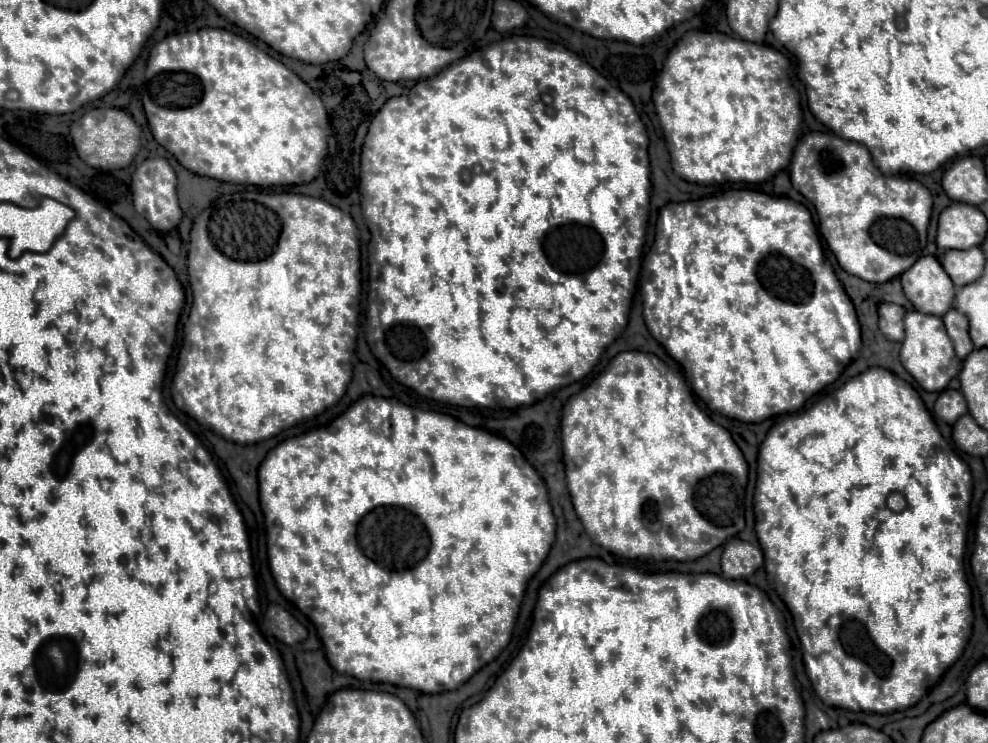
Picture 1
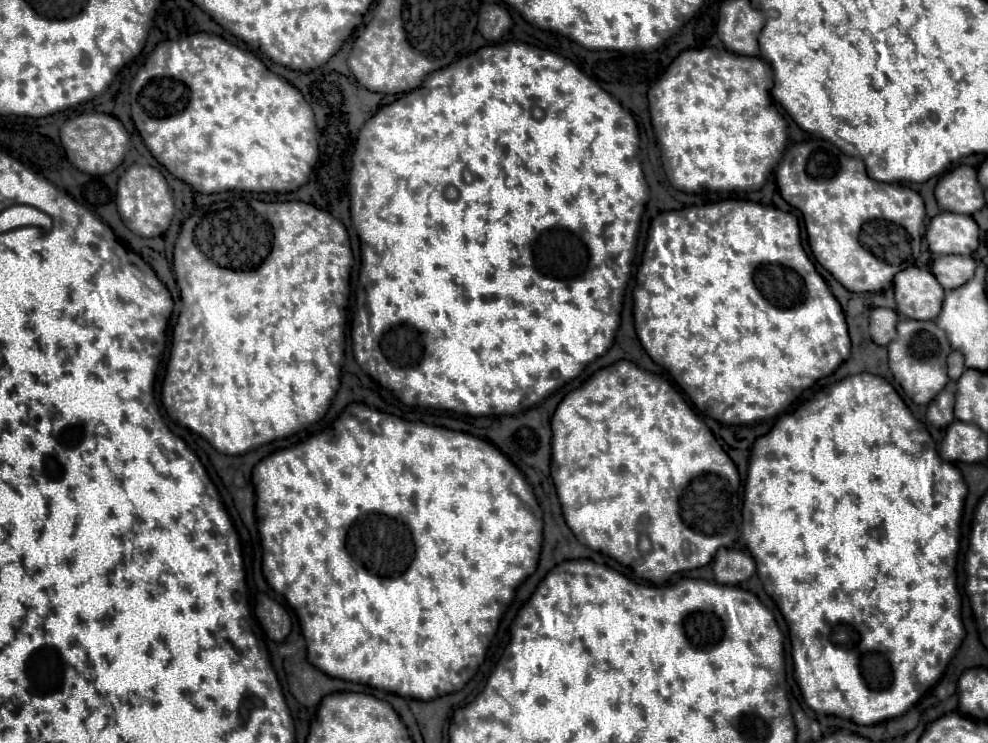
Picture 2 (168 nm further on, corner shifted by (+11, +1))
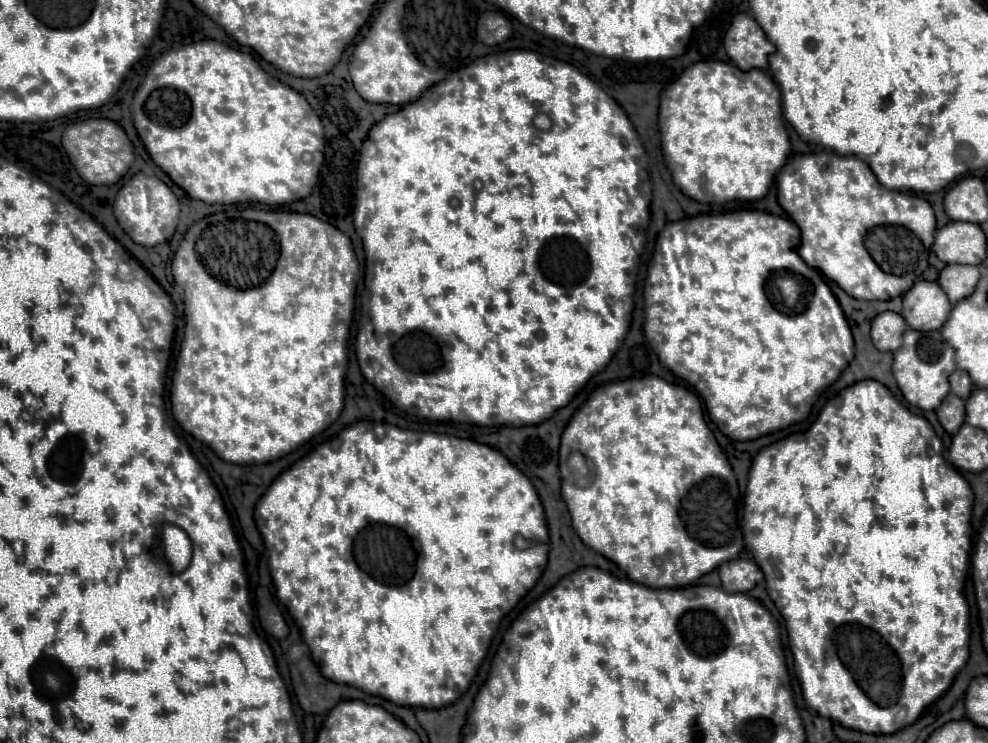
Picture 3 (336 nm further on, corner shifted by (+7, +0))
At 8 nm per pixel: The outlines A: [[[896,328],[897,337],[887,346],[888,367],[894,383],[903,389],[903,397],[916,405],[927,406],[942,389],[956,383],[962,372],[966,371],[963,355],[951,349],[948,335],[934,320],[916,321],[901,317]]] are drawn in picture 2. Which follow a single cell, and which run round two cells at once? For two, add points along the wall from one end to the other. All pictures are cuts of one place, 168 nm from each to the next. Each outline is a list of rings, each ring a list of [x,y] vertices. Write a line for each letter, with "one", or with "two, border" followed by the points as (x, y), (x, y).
A: two, border (952, 350), (946, 357), (947, 375), (950, 382)

